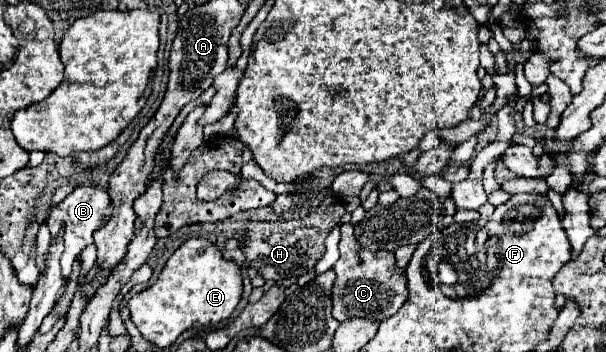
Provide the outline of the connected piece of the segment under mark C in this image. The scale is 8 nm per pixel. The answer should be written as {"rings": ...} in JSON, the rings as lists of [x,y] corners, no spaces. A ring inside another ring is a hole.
{"rings":[[[342,223],[342,239],[340,239],[340,259],[334,265],[336,281],[332,289],[332,315],[338,321],[346,321],[348,317],[392,317],[400,305],[406,301],[406,285],[404,271],[396,267],[394,253],[384,251],[368,251],[360,249],[354,239],[354,225]]]}

